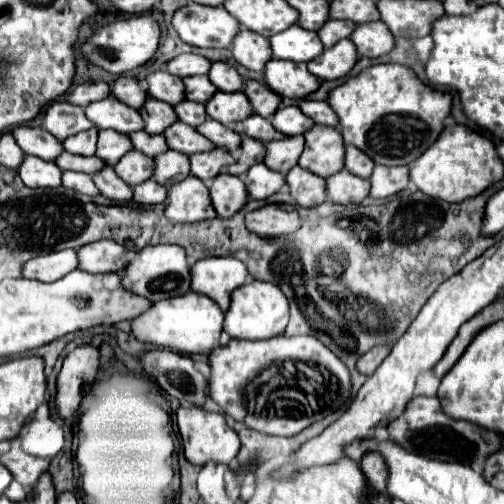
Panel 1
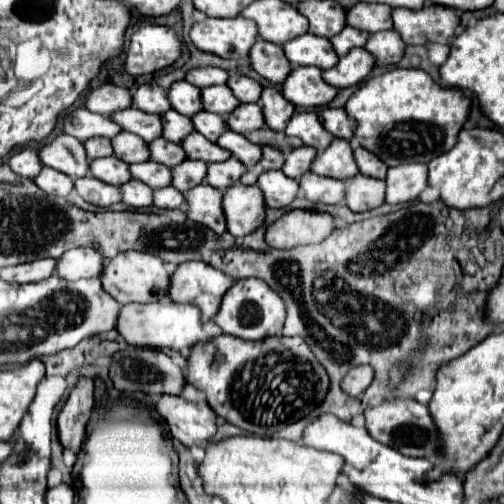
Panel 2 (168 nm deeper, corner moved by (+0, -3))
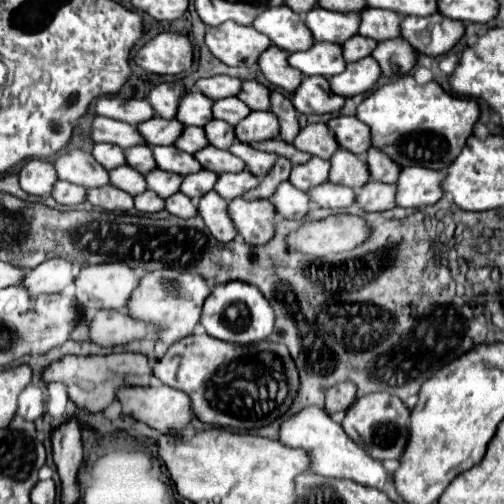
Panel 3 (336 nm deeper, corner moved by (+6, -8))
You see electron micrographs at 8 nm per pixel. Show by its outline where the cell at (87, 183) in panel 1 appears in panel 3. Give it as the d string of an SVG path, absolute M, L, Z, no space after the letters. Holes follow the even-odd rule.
M110 184L100 186L100 188L90 188L86 190L86 200L102 210L118 210L118 212L128 212L134 208L132 196L120 188L114 188Z

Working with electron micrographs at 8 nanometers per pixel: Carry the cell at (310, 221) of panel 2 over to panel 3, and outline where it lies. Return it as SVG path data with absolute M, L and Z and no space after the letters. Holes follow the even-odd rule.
M334 214L322 220L304 222L286 236L288 250L310 256L328 256L356 248L368 238L368 226L360 216Z

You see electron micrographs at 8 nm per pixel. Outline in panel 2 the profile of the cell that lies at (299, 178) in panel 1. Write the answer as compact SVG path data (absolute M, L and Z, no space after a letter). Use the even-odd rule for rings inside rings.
M306 173L300 179L300 189L308 201L314 203L342 203L346 193L346 183L316 173Z

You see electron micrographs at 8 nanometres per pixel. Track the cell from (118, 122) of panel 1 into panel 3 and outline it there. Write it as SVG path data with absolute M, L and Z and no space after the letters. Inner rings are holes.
M158 116L142 122L136 126L140 136L146 140L148 146L158 146L158 144L172 144L176 136L180 136L182 124L178 120L160 120Z

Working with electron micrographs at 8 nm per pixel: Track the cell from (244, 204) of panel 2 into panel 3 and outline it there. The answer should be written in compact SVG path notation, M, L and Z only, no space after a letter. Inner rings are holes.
M234 198L228 204L228 214L234 222L238 236L246 244L266 244L274 234L272 218L276 210L270 200L244 200Z

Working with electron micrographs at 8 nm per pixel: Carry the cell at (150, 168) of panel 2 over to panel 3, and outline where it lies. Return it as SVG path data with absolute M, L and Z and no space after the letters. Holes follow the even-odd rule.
M160 168L150 170L146 176L146 184L150 190L154 190L160 198L168 198L172 194L176 194L180 190L180 174L172 174L172 172L164 172Z

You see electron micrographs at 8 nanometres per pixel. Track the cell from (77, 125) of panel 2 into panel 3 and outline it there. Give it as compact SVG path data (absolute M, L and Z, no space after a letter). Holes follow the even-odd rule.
M96 116L92 120L90 138L94 142L108 142L108 144L116 144L120 148L128 148L130 144L144 142L144 140L140 140L140 134L136 132L134 126L130 126L126 122L112 120L112 118L104 118L104 116Z

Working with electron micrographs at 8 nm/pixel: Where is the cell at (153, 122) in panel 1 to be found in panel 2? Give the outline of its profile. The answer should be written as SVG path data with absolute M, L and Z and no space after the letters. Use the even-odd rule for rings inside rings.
M174 109L164 113L164 139L172 143L180 143L182 139L186 139L186 135L190 135L192 129L194 129L194 123L190 123L190 117L180 115Z

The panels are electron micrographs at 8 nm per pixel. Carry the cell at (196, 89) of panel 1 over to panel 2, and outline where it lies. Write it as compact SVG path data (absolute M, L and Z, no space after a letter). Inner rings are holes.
M212 85L212 87L202 89L202 101L204 101L206 111L218 113L222 117L226 117L230 111L234 111L234 107L238 107L238 103L240 103L228 85Z

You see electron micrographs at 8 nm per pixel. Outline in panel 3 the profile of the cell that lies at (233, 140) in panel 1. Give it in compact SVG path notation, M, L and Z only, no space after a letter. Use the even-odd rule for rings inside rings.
M234 140L228 150L232 154L236 154L238 158L242 158L244 164L246 164L246 168L254 176L264 176L264 172L268 172L268 168L272 168L272 164L276 160L276 156L272 156L268 152L260 152L256 148L250 148L250 144L244 144L240 140Z

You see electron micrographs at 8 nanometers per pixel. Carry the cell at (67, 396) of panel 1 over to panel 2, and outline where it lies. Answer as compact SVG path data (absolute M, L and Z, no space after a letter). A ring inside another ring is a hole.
M80 379L58 415L58 441L64 449L78 455L86 435L86 423L94 405L94 381Z

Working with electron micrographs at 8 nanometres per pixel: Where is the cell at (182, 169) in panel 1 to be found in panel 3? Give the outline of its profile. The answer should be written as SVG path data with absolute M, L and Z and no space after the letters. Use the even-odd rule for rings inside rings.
M200 170L196 174L188 174L182 180L180 192L186 194L190 200L196 202L200 196L204 196L206 192L212 190L216 178L218 178L218 174L216 172L210 172L210 170Z

